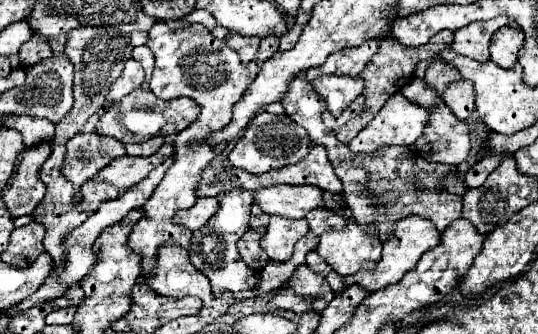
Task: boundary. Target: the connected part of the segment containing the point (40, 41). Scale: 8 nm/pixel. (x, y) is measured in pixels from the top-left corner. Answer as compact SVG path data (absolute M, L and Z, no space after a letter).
M34 34L28 42L22 44L20 48L20 66L26 68L26 66L32 66L36 62L42 62L44 58L48 58L52 52L50 52L50 46L46 44L46 38L40 38L38 34Z

